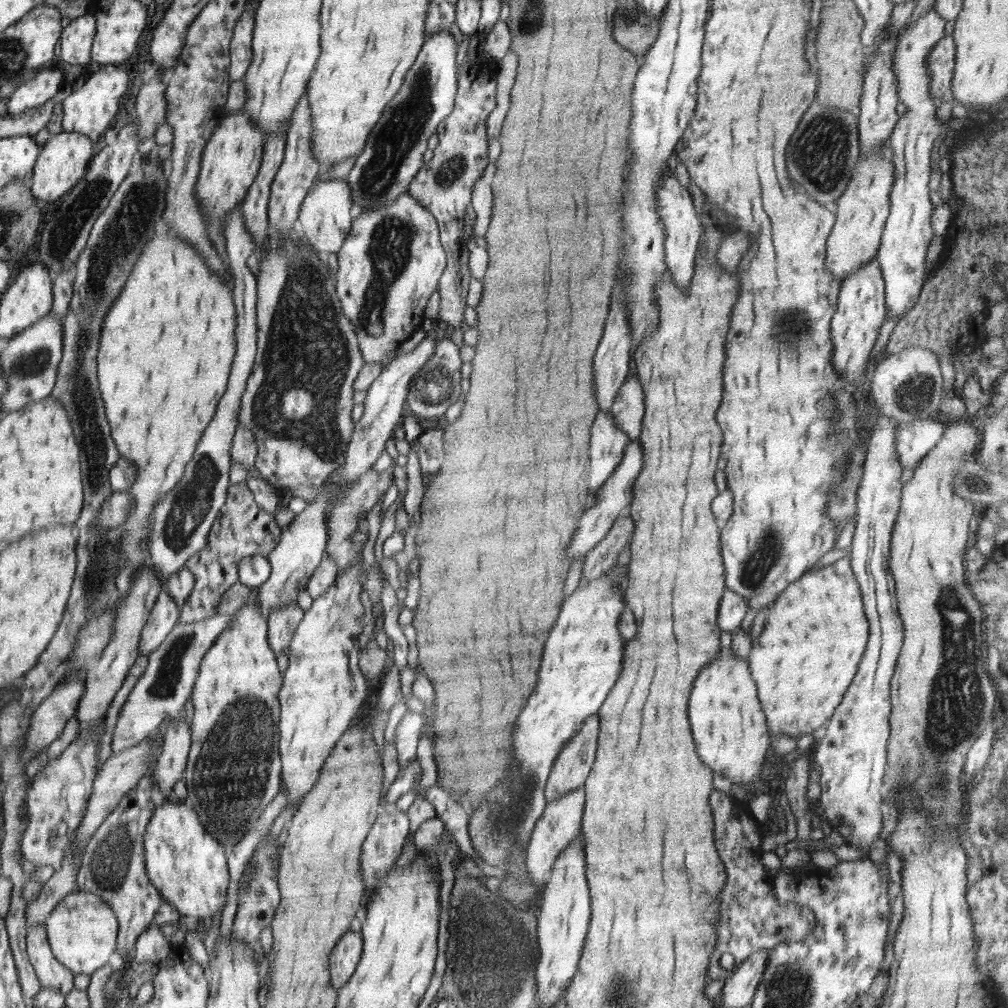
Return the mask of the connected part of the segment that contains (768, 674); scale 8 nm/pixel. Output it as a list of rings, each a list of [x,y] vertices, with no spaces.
[[[843,557],[832,564],[814,568],[813,571],[804,573],[799,579],[789,584],[784,592],[778,596],[768,610],[768,616],[764,623],[762,633],[757,641],[752,643],[752,648],[747,658],[750,668],[750,675],[757,687],[758,699],[763,708],[766,724],[768,726],[768,734],[772,736],[789,736],[798,738],[807,734],[821,732],[824,725],[830,720],[836,711],[836,708],[842,703],[842,700],[857,674],[858,666],[862,661],[862,656],[866,650],[869,639],[869,622],[865,615],[863,607],[863,598],[859,582],[850,566],[850,558]]]

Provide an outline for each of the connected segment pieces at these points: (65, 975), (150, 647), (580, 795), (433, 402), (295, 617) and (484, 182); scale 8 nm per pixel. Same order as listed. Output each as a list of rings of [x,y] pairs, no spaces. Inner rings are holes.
[[[46,922],[28,928],[25,942],[29,961],[43,988],[59,990],[66,996],[74,986],[74,972],[68,970],[52,952]]]
[[[162,589],[142,629],[138,645],[139,655],[149,656],[163,644],[168,633],[178,624],[179,614],[180,608],[173,601],[171,594]]]
[[[580,789],[572,790],[570,794],[564,794],[558,800],[547,802],[544,812],[535,822],[525,856],[526,870],[534,884],[546,884],[560,852],[579,835],[584,809],[585,792]]]
[[[444,333],[438,338],[436,343],[436,352],[413,378],[411,389],[408,393],[408,410],[412,410],[415,417],[438,419],[444,415],[447,408],[454,404],[459,395],[460,390],[460,371],[463,366],[460,359],[458,346],[451,341],[448,333]]]
[[[290,603],[287,607],[277,606],[268,614],[267,637],[276,656],[281,654],[282,648],[289,646],[294,631],[304,615],[305,612],[298,603]]]
[[[489,162],[482,179],[472,189],[471,203],[476,211],[473,236],[485,237],[491,220],[492,211],[492,180],[495,178],[495,162]]]

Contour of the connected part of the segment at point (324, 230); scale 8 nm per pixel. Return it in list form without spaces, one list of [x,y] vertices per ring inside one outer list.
[[[322,180],[315,182],[302,203],[298,227],[302,239],[318,254],[336,254],[348,238],[354,220],[354,209],[350,200],[350,186],[346,180]]]

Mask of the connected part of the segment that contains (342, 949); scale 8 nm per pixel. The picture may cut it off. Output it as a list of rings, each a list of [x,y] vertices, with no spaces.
[[[349,931],[342,934],[329,954],[331,985],[337,992],[344,986],[356,970],[362,952],[362,934]]]

